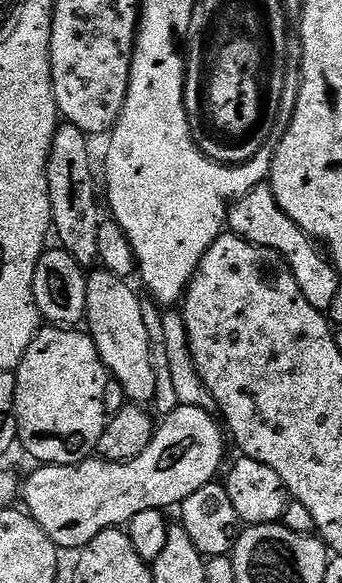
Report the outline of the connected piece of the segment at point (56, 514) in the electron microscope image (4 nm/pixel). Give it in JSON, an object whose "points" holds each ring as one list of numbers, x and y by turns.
{"points":[[179,405,157,423,154,439,140,456,131,462,108,462,97,456,91,456,76,466,39,465,20,486,20,498,31,518,48,532,48,536,63,551,81,551,100,532,125,527,140,512,149,510,165,511,166,506,177,507,192,492,200,492,209,482,219,477,222,457,226,454,226,442,223,427,211,411,199,407]]}

